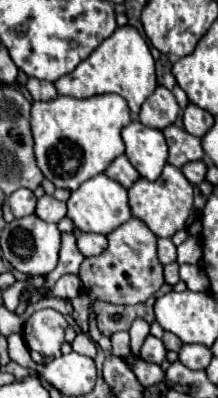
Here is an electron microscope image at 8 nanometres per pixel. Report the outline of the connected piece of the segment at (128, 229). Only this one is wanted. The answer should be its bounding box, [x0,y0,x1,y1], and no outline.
[80,219,164,305]

